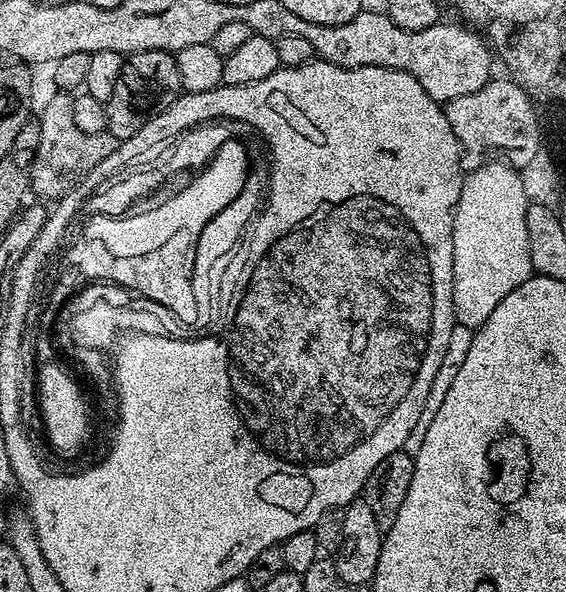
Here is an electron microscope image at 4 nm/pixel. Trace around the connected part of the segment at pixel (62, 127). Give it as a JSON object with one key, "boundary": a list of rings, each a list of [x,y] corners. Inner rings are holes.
{"boundary":[[[56,92],[45,104],[39,107],[38,121],[40,135],[38,136],[38,152],[32,165],[32,189],[37,199],[53,198],[59,200],[74,189],[88,173],[96,167],[105,156],[110,156],[114,148],[118,148],[120,139],[109,134],[107,130],[97,133],[85,133],[77,127],[73,119],[73,95],[68,92]]]}

